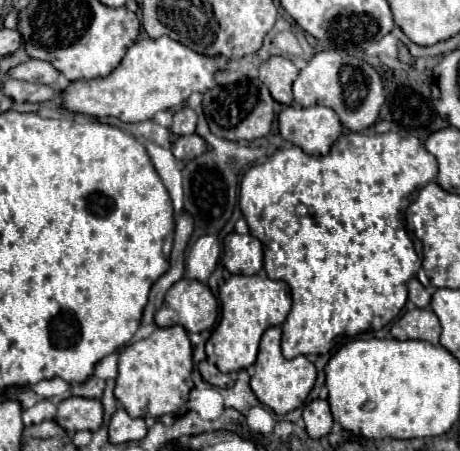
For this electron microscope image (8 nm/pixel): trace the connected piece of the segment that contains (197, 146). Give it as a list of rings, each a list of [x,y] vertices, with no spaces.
[[[184,135],[184,137],[178,137],[176,143],[172,145],[172,153],[176,155],[176,159],[192,159],[192,157],[198,157],[206,151],[206,141],[200,137],[200,135]]]

